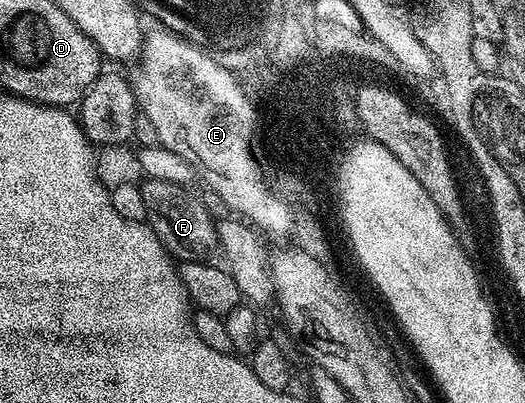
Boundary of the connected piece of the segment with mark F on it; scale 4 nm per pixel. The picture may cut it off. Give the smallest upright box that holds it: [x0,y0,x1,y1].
[139,178,218,261]

